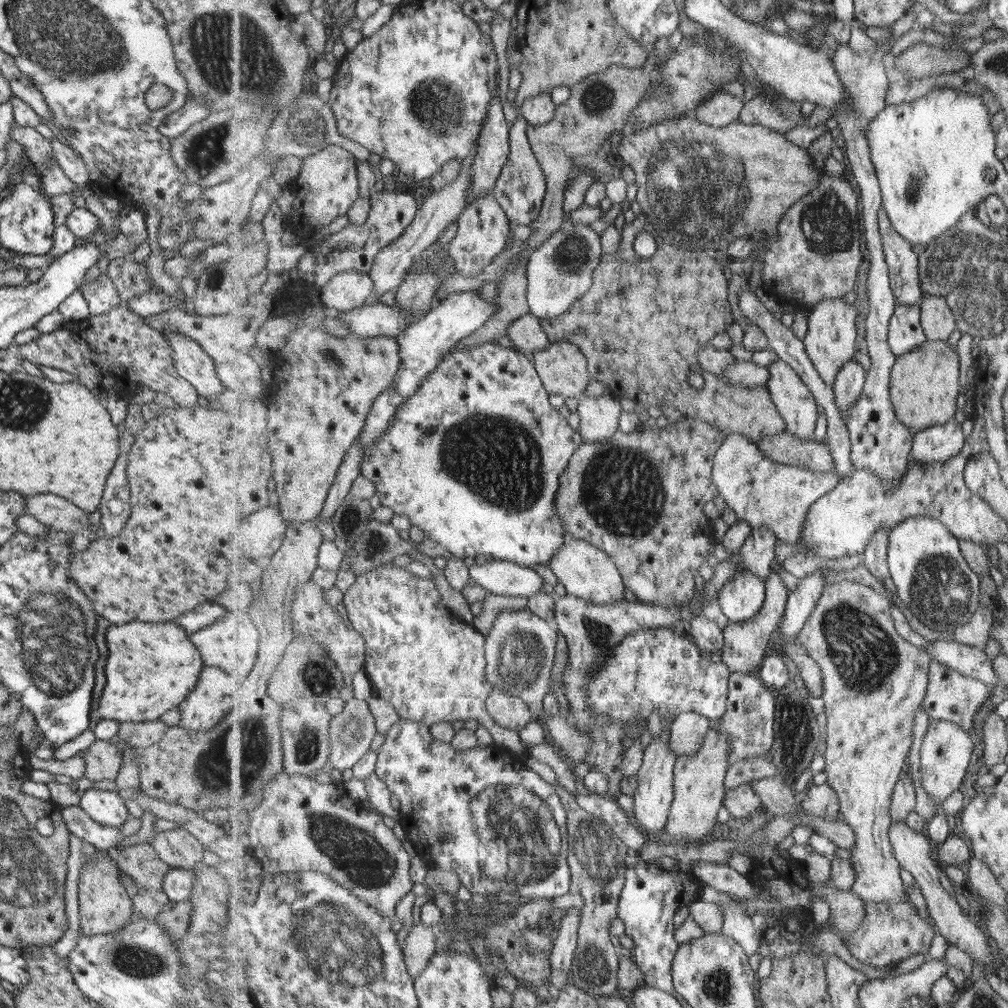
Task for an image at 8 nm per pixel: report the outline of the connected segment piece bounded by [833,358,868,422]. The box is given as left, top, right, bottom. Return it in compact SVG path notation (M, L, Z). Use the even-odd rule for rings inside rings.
M853 358L839 371L833 388L835 403L845 422L849 421L851 409L855 407L857 399L861 399L861 395L863 395L867 375L868 372L865 372L865 368Z

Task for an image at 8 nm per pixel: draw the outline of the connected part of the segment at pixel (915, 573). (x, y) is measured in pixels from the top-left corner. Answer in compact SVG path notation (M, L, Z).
M925 516L911 518L892 529L888 544L888 565L890 576L896 586L896 593L910 612L929 629L937 631L954 630L965 626L977 606L981 603L982 586L978 575L965 558L960 539L953 535L945 524Z

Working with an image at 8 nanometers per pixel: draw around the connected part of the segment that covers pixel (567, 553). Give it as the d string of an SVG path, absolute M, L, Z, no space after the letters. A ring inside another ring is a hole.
M569 534L566 543L556 552L549 565L569 595L577 595L603 604L625 602L623 598L626 583L616 565L616 560L587 539L575 538Z

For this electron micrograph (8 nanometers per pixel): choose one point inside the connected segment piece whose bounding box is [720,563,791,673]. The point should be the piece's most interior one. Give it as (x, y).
(746, 645)

